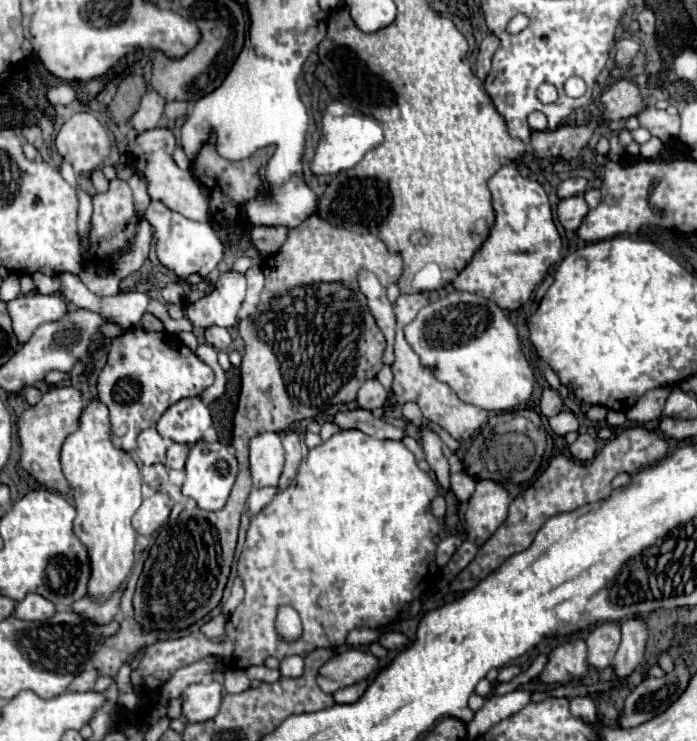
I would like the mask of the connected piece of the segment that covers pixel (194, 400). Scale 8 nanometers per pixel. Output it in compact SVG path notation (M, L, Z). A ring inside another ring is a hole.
M188 397L170 405L156 423L156 429L166 439L194 445L210 425L212 417L208 407L198 397Z

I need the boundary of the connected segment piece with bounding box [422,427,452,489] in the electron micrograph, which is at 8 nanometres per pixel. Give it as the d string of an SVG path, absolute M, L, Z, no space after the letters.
M422 427L422 449L426 455L426 461L430 465L430 469L436 473L438 485L442 489L450 489L450 471L448 471L448 457L452 455L452 451L440 441L440 437Z

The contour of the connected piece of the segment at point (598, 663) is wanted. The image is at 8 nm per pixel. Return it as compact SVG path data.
M600 623L586 639L588 645L588 665L604 671L610 667L616 649L620 645L620 627L616 623Z

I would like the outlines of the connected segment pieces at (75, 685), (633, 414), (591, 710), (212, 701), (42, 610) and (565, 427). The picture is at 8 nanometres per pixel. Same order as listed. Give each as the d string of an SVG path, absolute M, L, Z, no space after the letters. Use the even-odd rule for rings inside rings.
M86 669L80 675L76 675L76 679L70 683L70 691L90 691L94 687L98 679L98 671L96 669Z
M658 387L658 389L652 389L652 391L644 393L644 395L626 411L626 417L628 417L630 421L634 421L634 423L646 423L646 421L660 419L668 393L670 393L670 387Z
M574 697L574 699L570 699L570 713L574 717L582 719L584 723L598 721L598 709L596 709L594 701L588 699L588 697Z
M218 681L194 683L182 693L182 713L190 723L212 719L220 711L222 685Z
M28 593L18 605L16 605L16 611L14 615L18 619L24 619L24 621L46 621L50 619L52 615L56 613L56 607L52 601L44 599L42 595L38 593Z
M562 411L554 417L550 417L550 427L558 435L566 435L570 431L578 431L578 419L572 411Z

